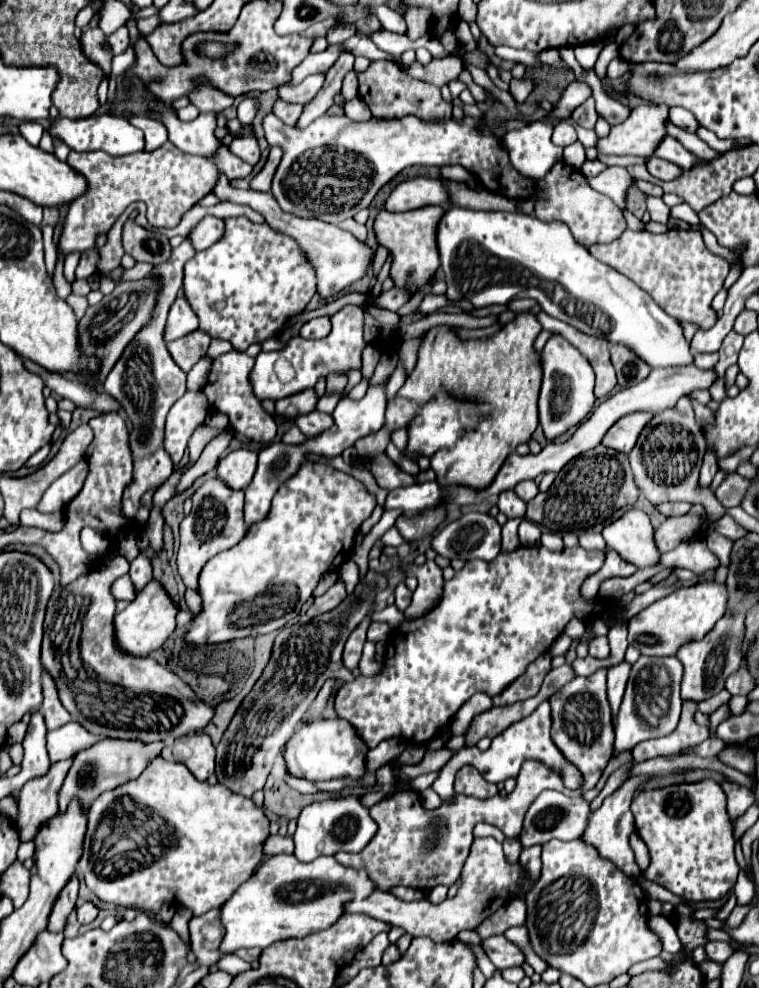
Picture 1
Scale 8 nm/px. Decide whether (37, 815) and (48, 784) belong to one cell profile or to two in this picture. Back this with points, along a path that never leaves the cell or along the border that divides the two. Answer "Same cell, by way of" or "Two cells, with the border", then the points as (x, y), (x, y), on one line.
Same cell, by way of (37, 796)

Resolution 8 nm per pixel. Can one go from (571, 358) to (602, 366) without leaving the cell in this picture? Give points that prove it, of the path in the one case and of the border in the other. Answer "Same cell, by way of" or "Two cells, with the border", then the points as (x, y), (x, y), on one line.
Two cells, with the border (552, 332), (560, 333), (567, 341), (570, 341), (589, 360), (594, 371)

